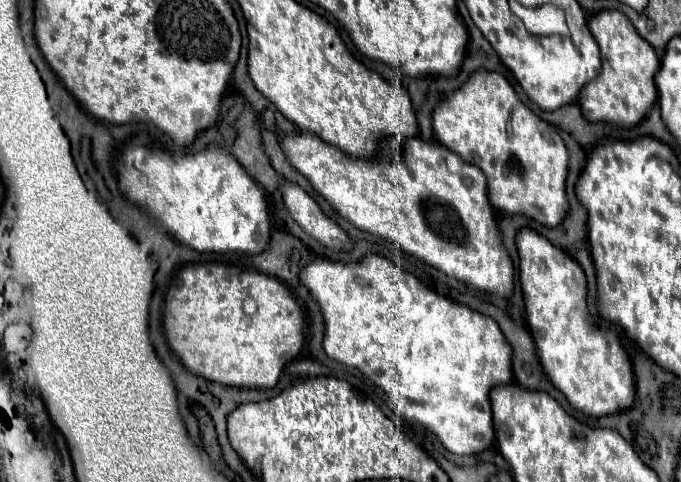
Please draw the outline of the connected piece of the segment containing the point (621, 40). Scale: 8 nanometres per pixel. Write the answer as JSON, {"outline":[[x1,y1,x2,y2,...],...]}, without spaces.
{"outline":[[619,11,597,13,589,19,589,29,603,51,603,69,599,77,579,93,583,117,587,117,587,121,605,121,615,127,635,127,657,99,653,77,659,71,659,57]]}

